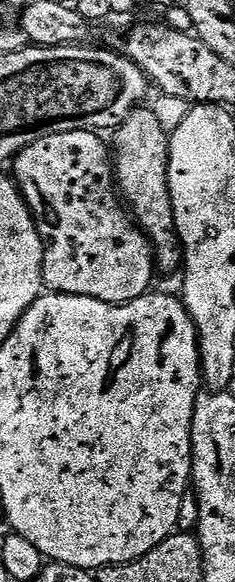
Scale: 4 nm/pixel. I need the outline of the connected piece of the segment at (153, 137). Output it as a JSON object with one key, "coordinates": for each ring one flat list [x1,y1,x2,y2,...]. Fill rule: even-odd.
{"coordinates":[[140,105,131,111,120,127,114,128,113,135,113,170,118,190,126,206,133,212,136,224,151,243,156,268,167,275,175,270,178,272,184,266,184,261,183,243,177,233,173,201,169,193,171,136,165,125,157,121,155,110,147,105]]}

